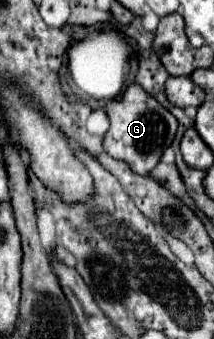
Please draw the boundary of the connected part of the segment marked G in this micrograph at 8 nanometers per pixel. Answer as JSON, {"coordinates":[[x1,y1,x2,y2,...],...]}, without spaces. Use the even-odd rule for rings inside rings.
{"coordinates":[[129,85,121,99,111,99,105,105,109,117,109,131,103,137,103,149,119,161,125,161,129,169,137,175,149,175,159,163,163,151,173,143,177,133,177,119,157,103,155,97,149,97,143,87]]}

